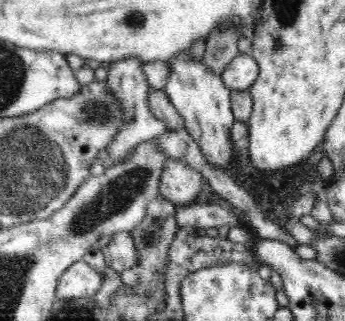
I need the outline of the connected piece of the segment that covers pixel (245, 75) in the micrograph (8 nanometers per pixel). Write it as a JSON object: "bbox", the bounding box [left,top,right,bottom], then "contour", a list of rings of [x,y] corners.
{"bbox":[221,52,259,90],"contour":[[[239,52],[221,73],[224,85],[229,90],[247,90],[259,74],[257,61],[249,53]]]}

